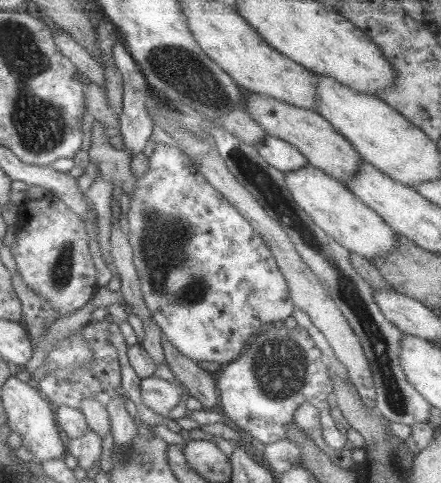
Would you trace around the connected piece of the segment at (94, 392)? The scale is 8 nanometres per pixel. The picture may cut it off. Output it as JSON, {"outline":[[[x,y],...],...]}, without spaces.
{"outline":[[[110,316],[104,317],[101,321],[91,323],[88,321],[82,325],[81,334],[91,351],[91,360],[83,366],[68,366],[64,369],[54,368],[46,372],[38,382],[37,389],[52,407],[65,405],[72,409],[79,409],[83,399],[97,401],[102,407],[106,407],[108,402],[119,393],[123,392],[120,386],[120,363],[116,349],[108,342],[108,325]]]}

